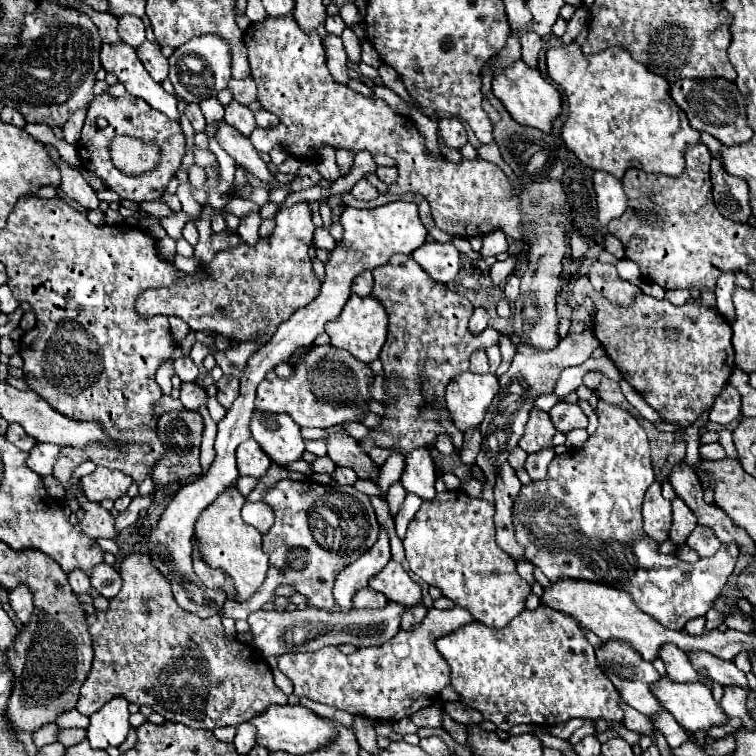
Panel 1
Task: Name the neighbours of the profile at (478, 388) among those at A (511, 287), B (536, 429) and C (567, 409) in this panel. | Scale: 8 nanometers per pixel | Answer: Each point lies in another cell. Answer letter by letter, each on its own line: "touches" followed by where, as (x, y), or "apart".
A: apart
B: apart
C: apart

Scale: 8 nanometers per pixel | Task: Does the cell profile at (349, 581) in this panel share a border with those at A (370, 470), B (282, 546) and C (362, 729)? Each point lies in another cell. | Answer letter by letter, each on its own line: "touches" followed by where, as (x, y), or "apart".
A: apart
B: touches (348, 565)
C: apart

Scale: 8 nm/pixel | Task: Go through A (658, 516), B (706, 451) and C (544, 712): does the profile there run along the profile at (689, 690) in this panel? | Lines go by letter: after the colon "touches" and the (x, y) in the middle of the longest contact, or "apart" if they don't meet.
A: apart
B: apart
C: apart

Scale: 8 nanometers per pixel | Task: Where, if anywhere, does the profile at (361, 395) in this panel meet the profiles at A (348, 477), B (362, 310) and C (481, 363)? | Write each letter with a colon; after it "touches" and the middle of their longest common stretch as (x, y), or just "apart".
A: apart
B: touches (349, 353)
C: apart

